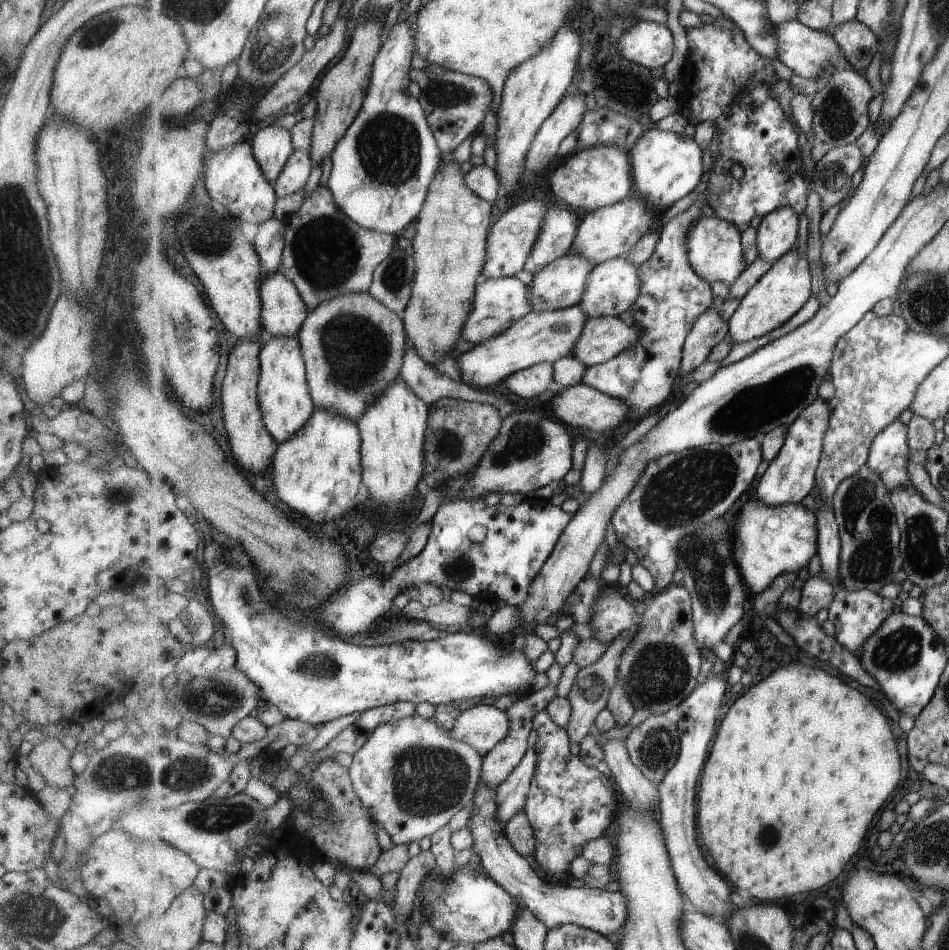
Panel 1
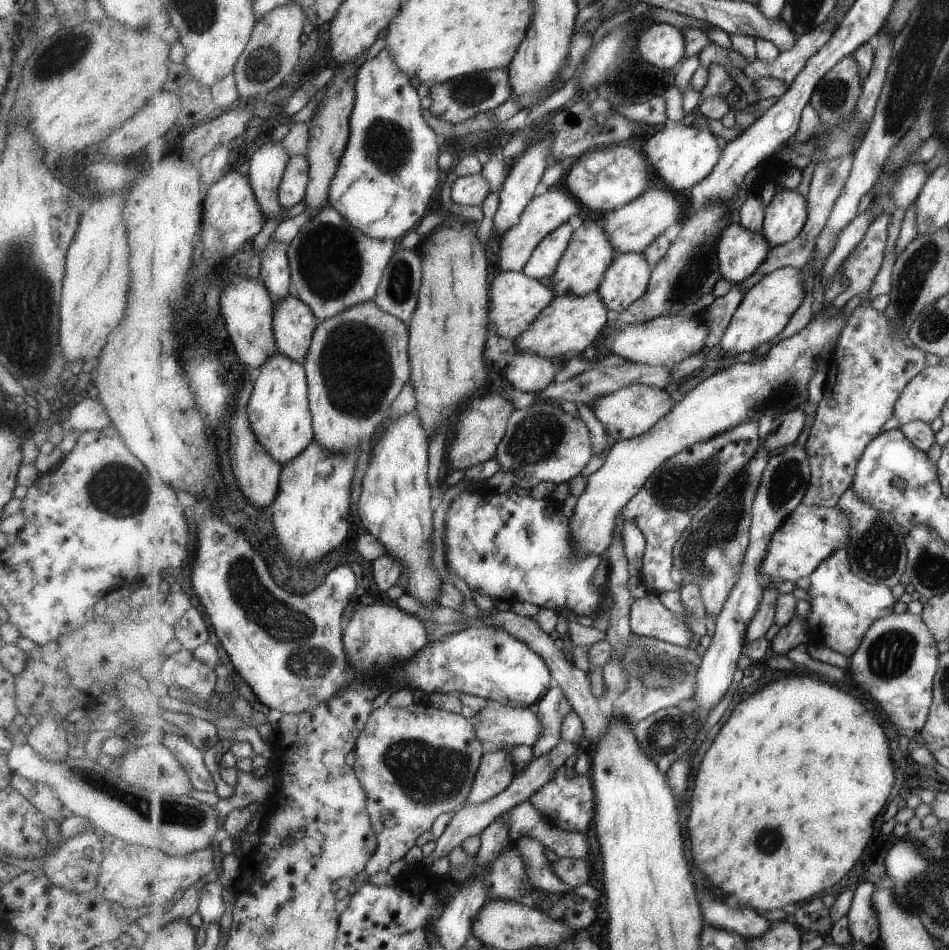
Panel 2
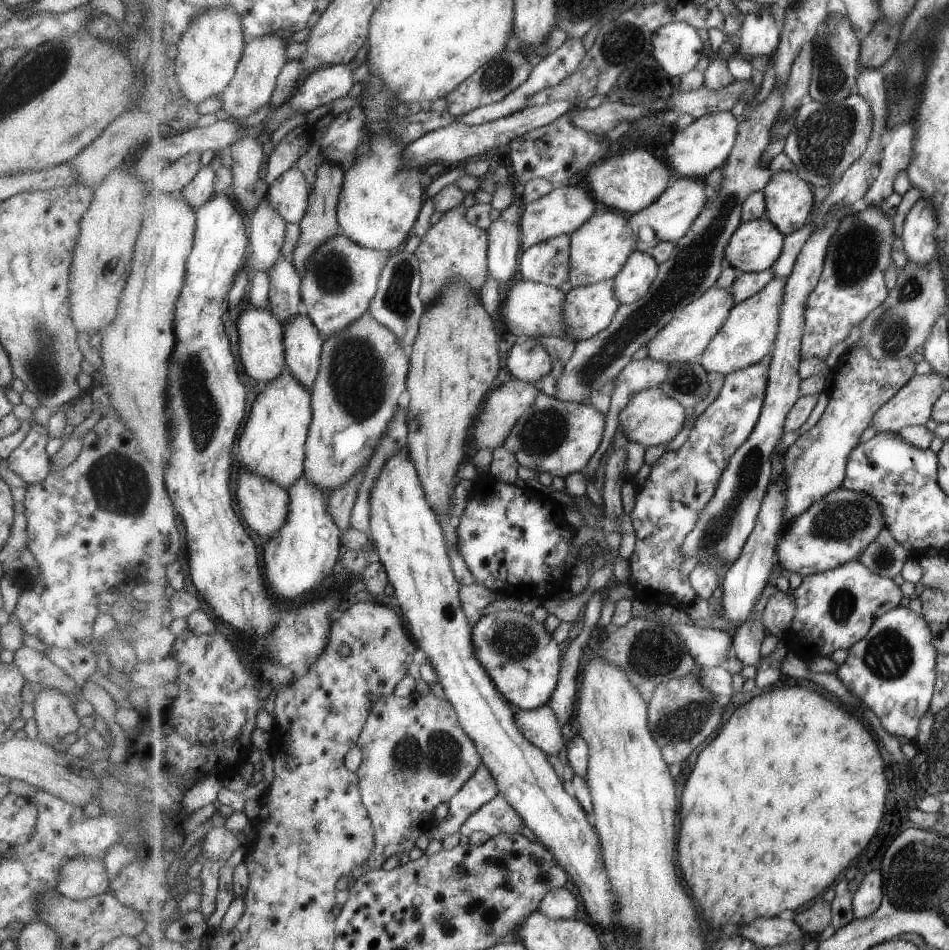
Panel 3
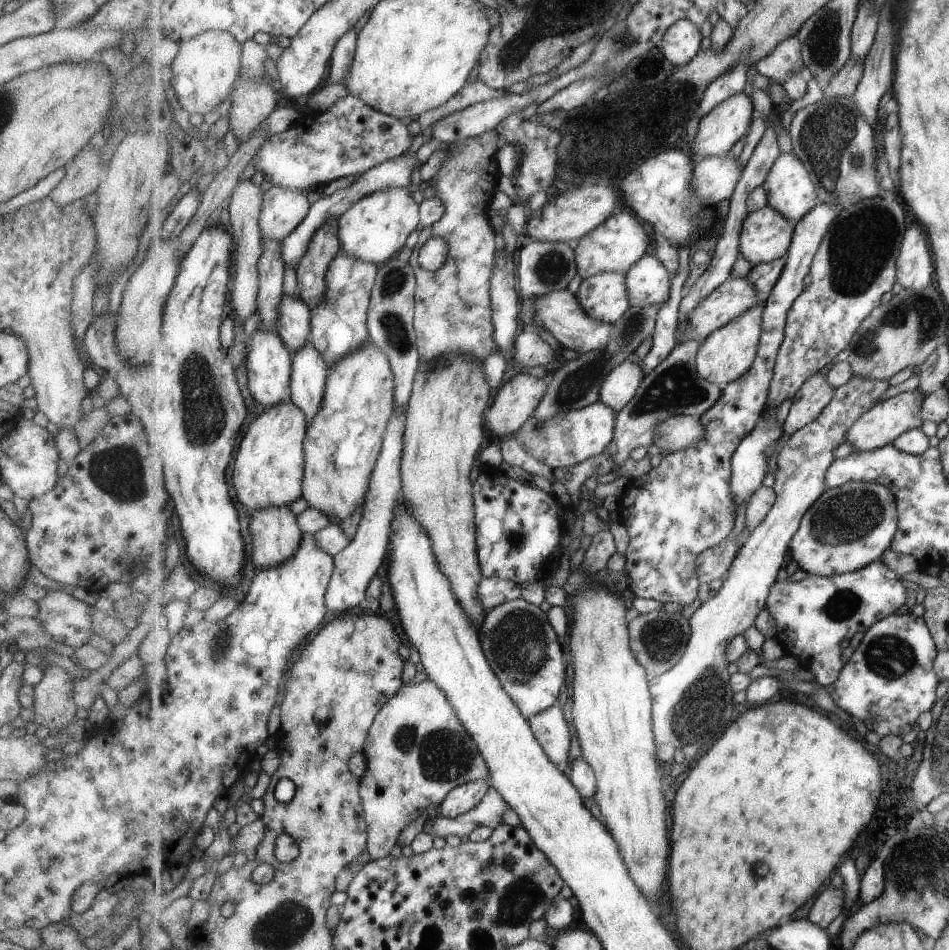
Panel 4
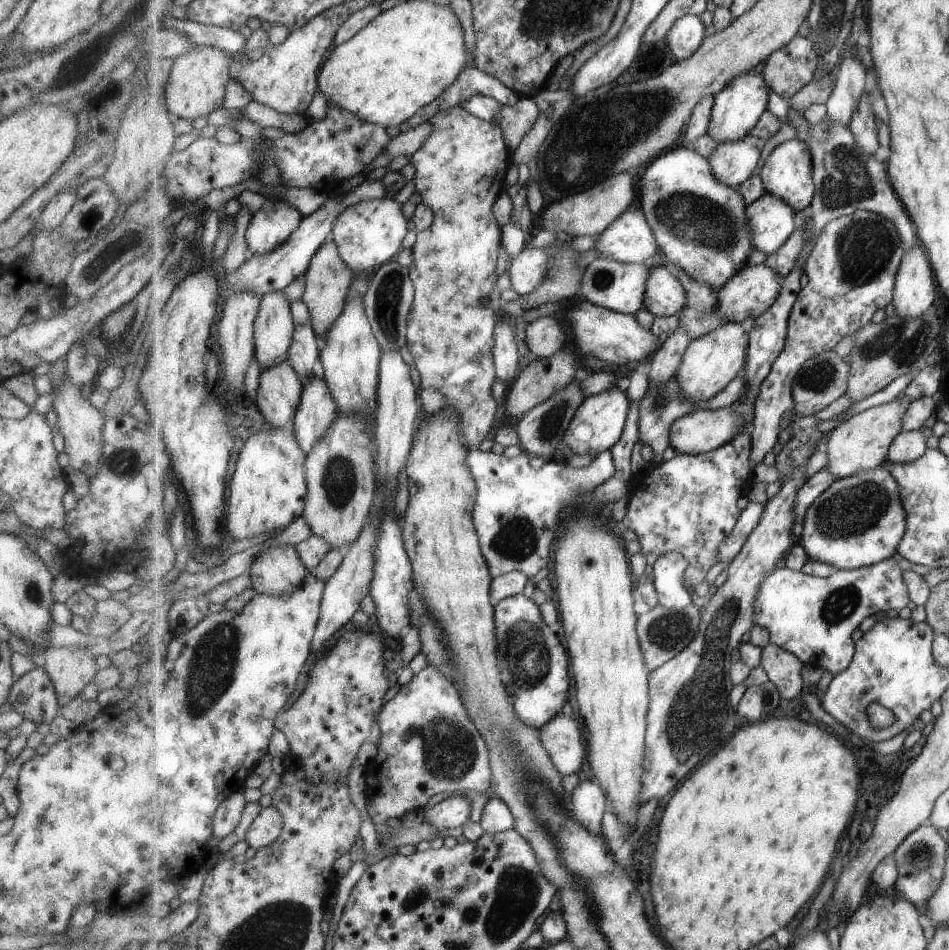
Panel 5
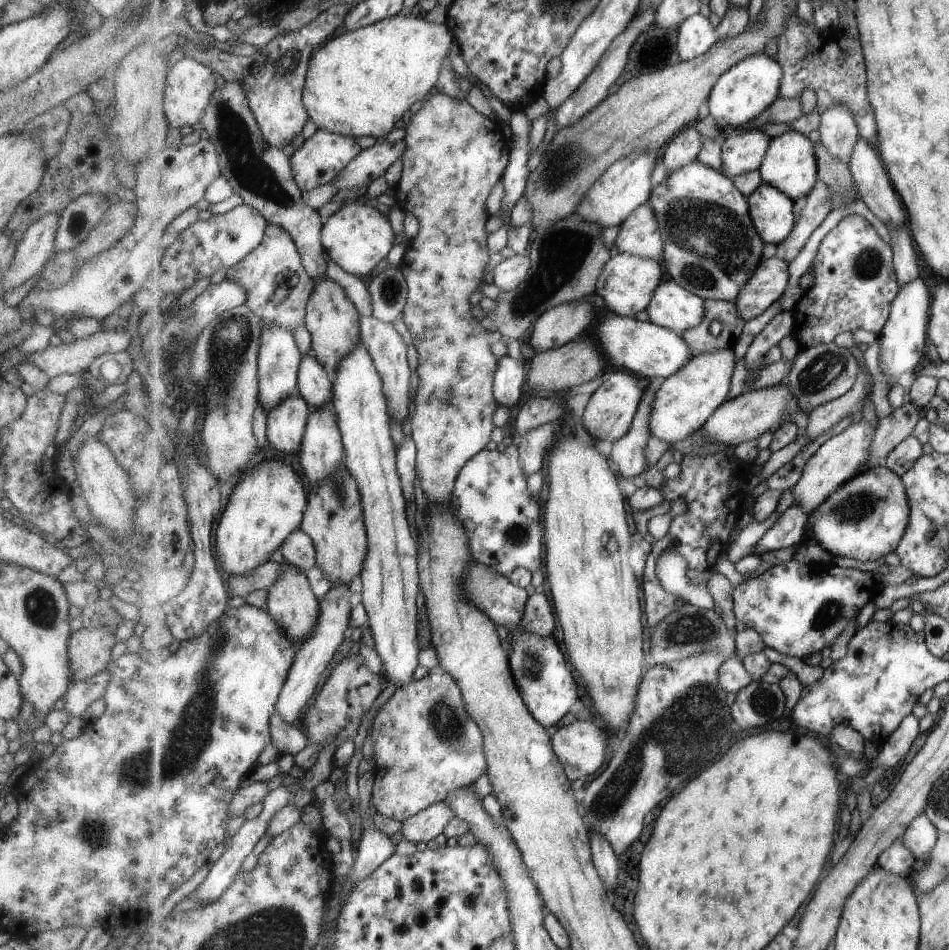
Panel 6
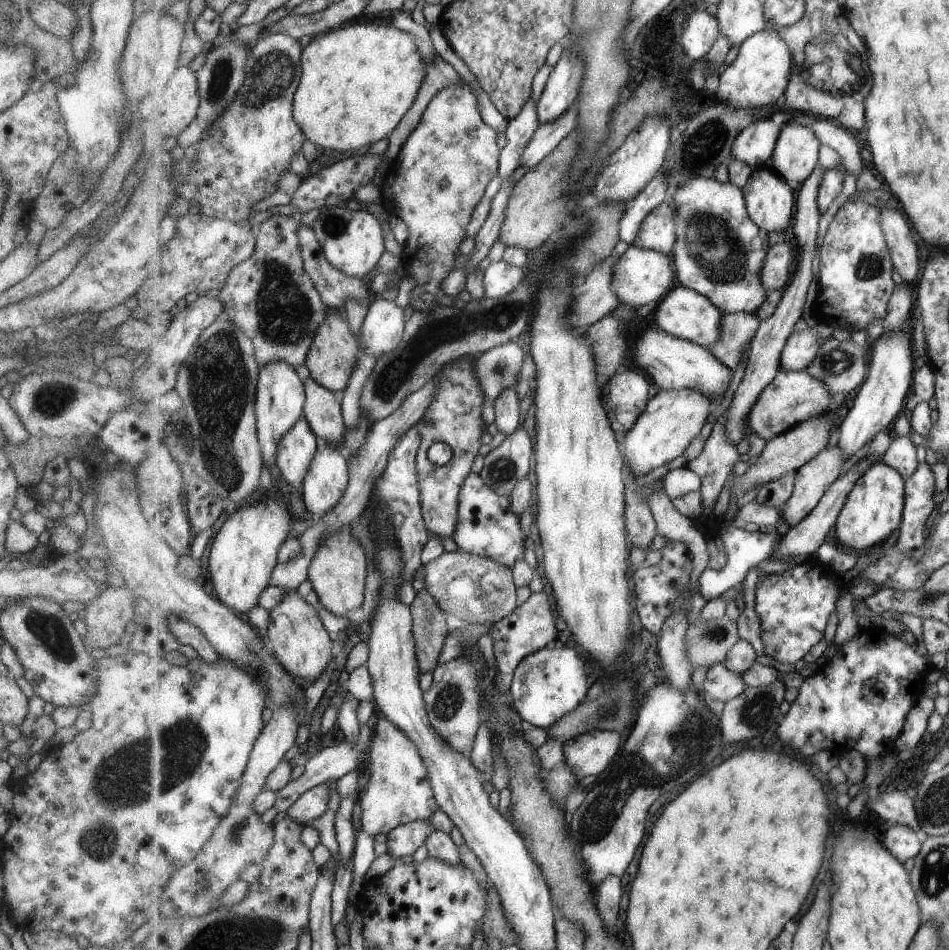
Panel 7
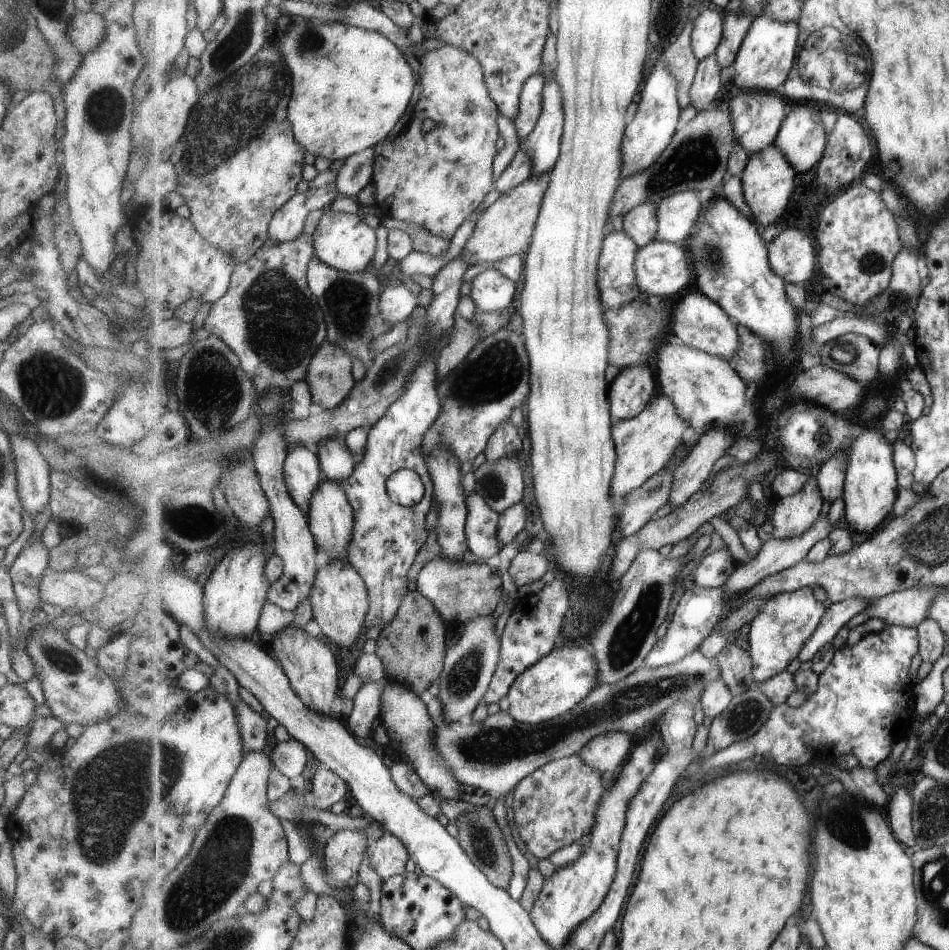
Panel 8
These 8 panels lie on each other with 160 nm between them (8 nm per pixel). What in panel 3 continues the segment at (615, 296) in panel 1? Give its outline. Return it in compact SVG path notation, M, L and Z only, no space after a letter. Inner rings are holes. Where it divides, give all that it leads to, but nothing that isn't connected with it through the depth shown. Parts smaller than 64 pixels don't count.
M637 250L631 253L623 270L613 279L615 296L620 304L643 298L656 281L659 265L652 254Z

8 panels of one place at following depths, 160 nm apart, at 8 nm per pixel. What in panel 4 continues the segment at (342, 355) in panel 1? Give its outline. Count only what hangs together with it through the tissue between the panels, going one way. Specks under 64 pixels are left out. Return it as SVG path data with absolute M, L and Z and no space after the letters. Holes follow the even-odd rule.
M369 341L362 346L362 349L357 349L354 353L344 356L342 361L337 361L332 367L330 366L322 408L307 429L304 444L306 473L302 496L308 506L317 507L322 513L327 513L334 520L333 524L341 524L344 518L353 514L366 502L370 490L370 478L382 453L388 422L395 411L395 387L396 376L390 358L375 341Z

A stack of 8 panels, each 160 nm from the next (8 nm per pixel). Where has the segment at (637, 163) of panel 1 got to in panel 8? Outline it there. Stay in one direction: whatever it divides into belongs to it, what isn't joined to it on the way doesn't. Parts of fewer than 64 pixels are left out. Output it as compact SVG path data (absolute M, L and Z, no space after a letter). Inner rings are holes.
M767 15L757 16L743 41L738 57L731 65L733 83L743 91L759 90L770 93L781 91L784 82L790 77L795 58L804 57L804 55L797 56L797 48L799 48L797 22L782 23Z

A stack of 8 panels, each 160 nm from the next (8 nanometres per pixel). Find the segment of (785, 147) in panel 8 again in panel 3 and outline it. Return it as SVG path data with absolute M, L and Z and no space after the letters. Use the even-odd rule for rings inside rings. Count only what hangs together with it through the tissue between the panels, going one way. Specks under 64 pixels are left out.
M777 171L765 187L767 218L783 231L793 234L810 219L815 206L813 185L799 172Z

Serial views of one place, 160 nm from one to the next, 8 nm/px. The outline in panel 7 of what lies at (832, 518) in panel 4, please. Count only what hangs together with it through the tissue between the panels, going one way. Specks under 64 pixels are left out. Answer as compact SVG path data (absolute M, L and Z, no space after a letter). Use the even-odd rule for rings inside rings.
M885 462L874 464L859 479L846 500L844 509L835 521L834 532L841 545L857 550L867 550L883 545L885 540L899 530L906 505L906 479Z

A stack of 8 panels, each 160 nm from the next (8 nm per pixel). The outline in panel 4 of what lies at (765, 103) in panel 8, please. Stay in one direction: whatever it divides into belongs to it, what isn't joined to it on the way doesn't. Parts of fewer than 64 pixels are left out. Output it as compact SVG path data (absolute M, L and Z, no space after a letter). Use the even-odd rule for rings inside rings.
M732 152L720 157L707 157L696 163L694 194L710 207L723 199L731 199L747 165L736 159Z

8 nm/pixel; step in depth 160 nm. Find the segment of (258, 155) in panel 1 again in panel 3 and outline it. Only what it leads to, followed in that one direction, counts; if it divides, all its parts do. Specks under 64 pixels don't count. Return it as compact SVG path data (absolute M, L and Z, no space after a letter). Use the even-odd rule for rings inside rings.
M269 188L248 216L249 263L255 271L270 274L285 244L285 217L272 205Z

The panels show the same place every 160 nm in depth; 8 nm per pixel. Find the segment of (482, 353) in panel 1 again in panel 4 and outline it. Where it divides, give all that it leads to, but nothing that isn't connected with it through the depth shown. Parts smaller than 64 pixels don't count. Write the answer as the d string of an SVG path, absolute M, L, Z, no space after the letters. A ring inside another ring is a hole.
M605 271L583 280L576 295L595 319L614 323L632 306L626 282L626 273Z

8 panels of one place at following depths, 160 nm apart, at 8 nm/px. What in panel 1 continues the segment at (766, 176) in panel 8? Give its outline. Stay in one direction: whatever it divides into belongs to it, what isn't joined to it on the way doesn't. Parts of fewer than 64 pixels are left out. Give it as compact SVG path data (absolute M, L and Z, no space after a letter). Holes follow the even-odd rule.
M716 216L695 220L689 236L689 251L691 264L695 266L697 274L709 283L724 281L733 285L749 266L739 226Z

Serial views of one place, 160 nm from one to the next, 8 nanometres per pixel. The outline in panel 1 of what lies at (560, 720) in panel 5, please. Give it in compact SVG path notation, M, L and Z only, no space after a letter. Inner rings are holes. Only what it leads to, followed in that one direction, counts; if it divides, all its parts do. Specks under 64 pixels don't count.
M488 701L463 711L451 726L457 740L471 744L485 758L511 732L511 716Z

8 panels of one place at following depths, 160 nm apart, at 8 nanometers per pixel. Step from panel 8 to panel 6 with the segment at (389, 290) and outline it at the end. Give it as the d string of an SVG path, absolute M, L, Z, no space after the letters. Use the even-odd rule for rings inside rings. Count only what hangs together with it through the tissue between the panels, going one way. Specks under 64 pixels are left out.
M363 315L360 317L360 326L362 328L361 341L369 349L369 353L374 358L375 366L382 374L384 382L384 393L388 400L390 410L390 420L395 423L403 422L405 418L412 414L413 401L411 400L411 368L407 360L407 344L401 338L401 334L395 330L392 324L379 320L373 315Z

